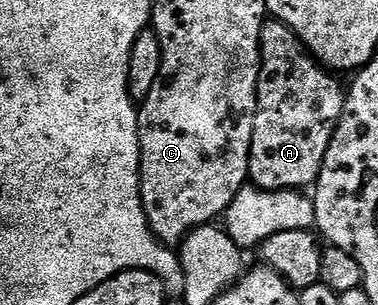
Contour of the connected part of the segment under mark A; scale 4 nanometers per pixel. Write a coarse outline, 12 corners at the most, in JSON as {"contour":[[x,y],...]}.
{"contour":[[263,21],[247,174],[307,190],[345,84],[289,26]]}

